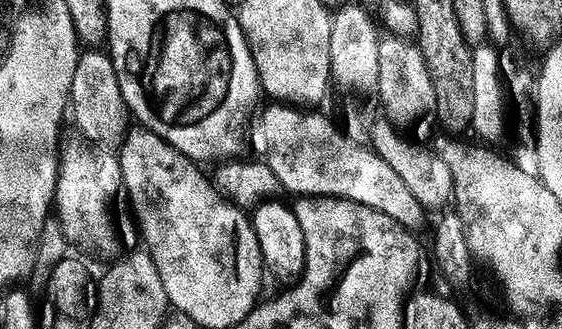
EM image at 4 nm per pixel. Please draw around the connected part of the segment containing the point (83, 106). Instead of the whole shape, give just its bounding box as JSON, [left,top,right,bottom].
[69,50,129,150]

